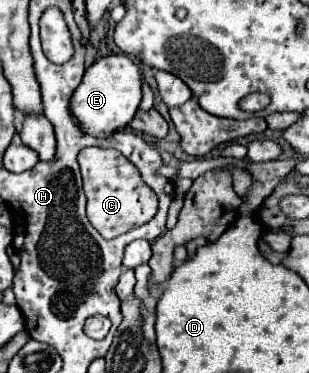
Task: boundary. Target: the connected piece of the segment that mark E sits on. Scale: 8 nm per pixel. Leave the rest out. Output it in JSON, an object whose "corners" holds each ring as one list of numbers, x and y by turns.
{"corners":[[125,54,103,56,85,70,83,82,79,84,71,98,71,110,77,122,83,126,83,130,87,130,87,134,107,138,107,134,113,134,115,130,127,126,133,120,143,98,141,86,143,86,141,70,129,56]]}

